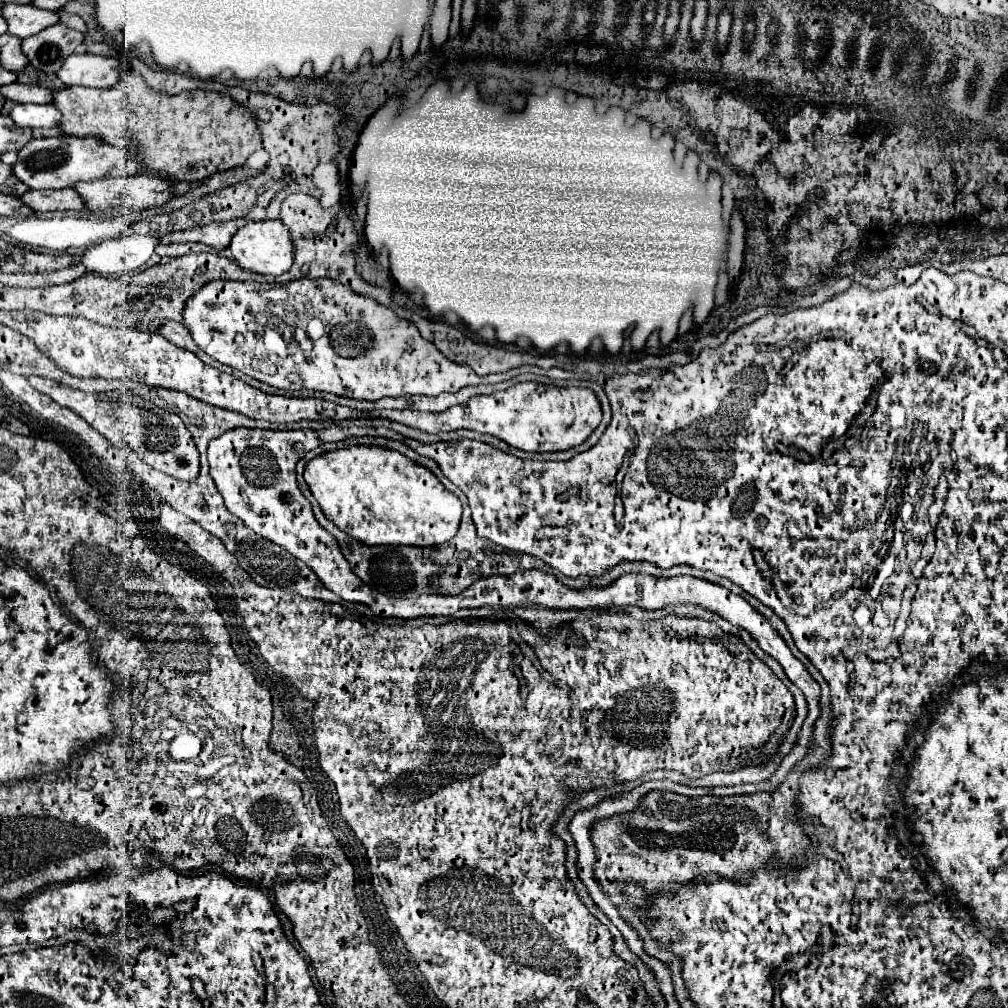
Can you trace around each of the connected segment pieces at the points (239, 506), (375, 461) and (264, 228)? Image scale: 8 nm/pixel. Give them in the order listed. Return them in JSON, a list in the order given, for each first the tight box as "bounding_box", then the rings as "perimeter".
[{"bounding_box":[208,428,462,618],"perimeter":[[[234,428],[226,434],[214,438],[208,446],[208,462],[210,474],[218,492],[222,494],[226,508],[238,516],[250,530],[260,534],[266,540],[286,548],[290,554],[300,558],[322,582],[328,590],[332,590],[342,600],[362,602],[372,608],[376,616],[396,616],[396,618],[418,618],[418,616],[442,616],[454,614],[462,608],[462,598],[458,598],[458,606],[450,606],[450,596],[446,594],[422,594],[416,600],[388,598],[384,594],[376,594],[370,586],[366,586],[346,562],[338,542],[330,536],[314,518],[310,502],[302,496],[296,482],[296,462],[302,458],[308,448],[318,446],[320,440],[336,442],[348,436],[388,436],[412,444],[410,438],[386,430],[386,428],[364,428],[364,430],[260,430],[260,428]]]},{"bounding_box":[304,446,460,546],"perimeter":[[[348,446],[320,454],[306,464],[304,480],[324,516],[368,546],[438,546],[448,542],[460,524],[460,500],[426,466],[390,448]]]},{"bounding_box":[230,220,294,274],"perimeter":[[[262,220],[262,222],[248,222],[246,226],[242,226],[230,242],[230,250],[234,254],[234,260],[240,268],[250,270],[250,272],[258,272],[258,274],[284,274],[292,260],[294,260],[294,246],[290,242],[288,230],[280,220]]]}]

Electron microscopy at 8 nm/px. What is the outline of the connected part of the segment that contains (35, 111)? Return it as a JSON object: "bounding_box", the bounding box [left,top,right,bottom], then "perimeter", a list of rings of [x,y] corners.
{"bounding_box":[10,104,60,128],"perimeter":[[[16,104],[10,118],[20,128],[52,128],[60,114],[52,104]]]}

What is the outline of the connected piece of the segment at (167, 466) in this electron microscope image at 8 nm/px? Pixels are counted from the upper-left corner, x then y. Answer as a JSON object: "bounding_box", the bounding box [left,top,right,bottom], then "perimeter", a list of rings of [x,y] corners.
{"bounding_box":[28,376,200,480],"perimeter":[[[28,376],[28,382],[38,392],[50,396],[54,402],[82,416],[94,430],[98,430],[116,448],[130,446],[152,468],[176,480],[194,480],[198,476],[200,472],[198,448],[194,446],[190,430],[184,426],[184,422],[178,416],[154,406],[142,396],[122,394],[116,390],[114,392],[82,392],[82,390],[74,390],[70,386],[58,384],[42,376]]]}

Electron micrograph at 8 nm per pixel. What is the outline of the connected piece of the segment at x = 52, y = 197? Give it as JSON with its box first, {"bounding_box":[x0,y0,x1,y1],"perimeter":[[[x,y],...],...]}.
{"bounding_box":[20,188,84,212],"perimeter":[[[72,188],[62,190],[28,190],[20,200],[34,212],[56,212],[56,210],[84,210],[82,200]]]}

